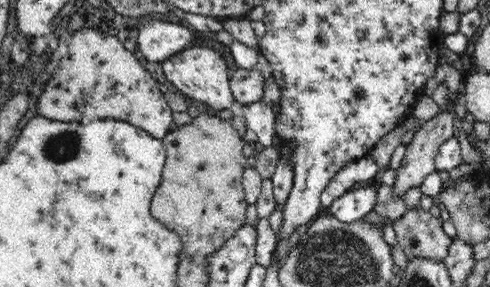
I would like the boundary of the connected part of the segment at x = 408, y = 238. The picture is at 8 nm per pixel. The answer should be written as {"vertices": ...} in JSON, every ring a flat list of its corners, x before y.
{"vertices":[[409,208,405,216,393,222,399,248,407,258,427,258,435,262,445,262,449,256,449,246,453,238,449,238,443,230,443,220,435,218,431,212,423,208]]}

